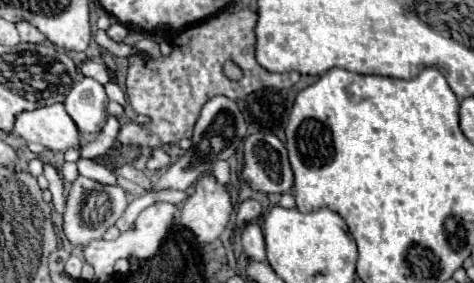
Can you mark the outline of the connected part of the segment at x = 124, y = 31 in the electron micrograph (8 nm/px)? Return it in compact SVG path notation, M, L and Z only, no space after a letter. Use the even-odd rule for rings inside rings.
M114 23L106 33L108 33L108 37L110 37L110 39L114 39L114 41L122 43L122 41L126 39L126 35L128 35L128 27L126 27L126 25L122 25L122 23Z

